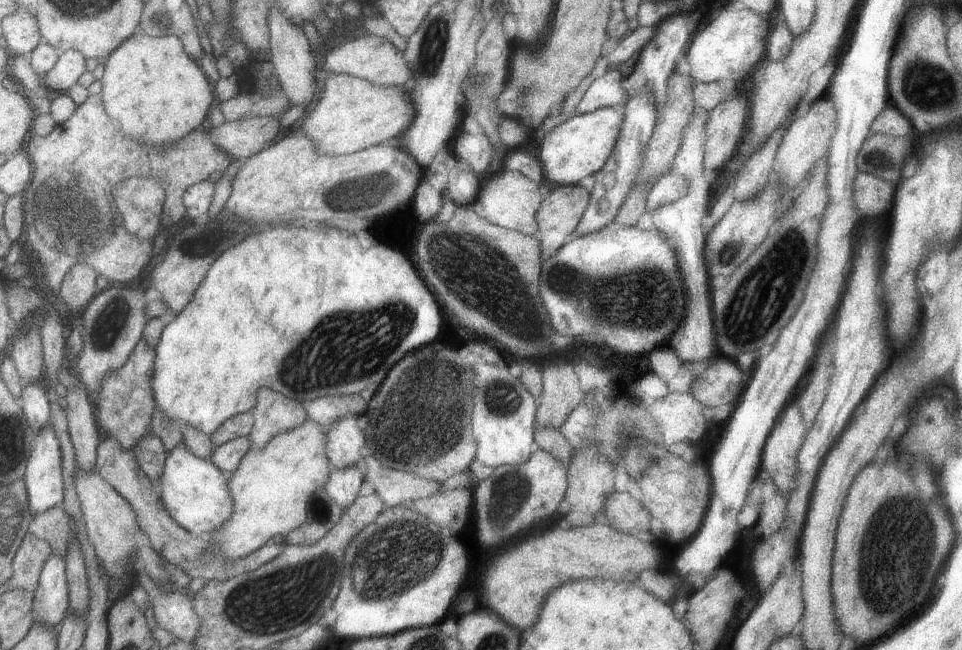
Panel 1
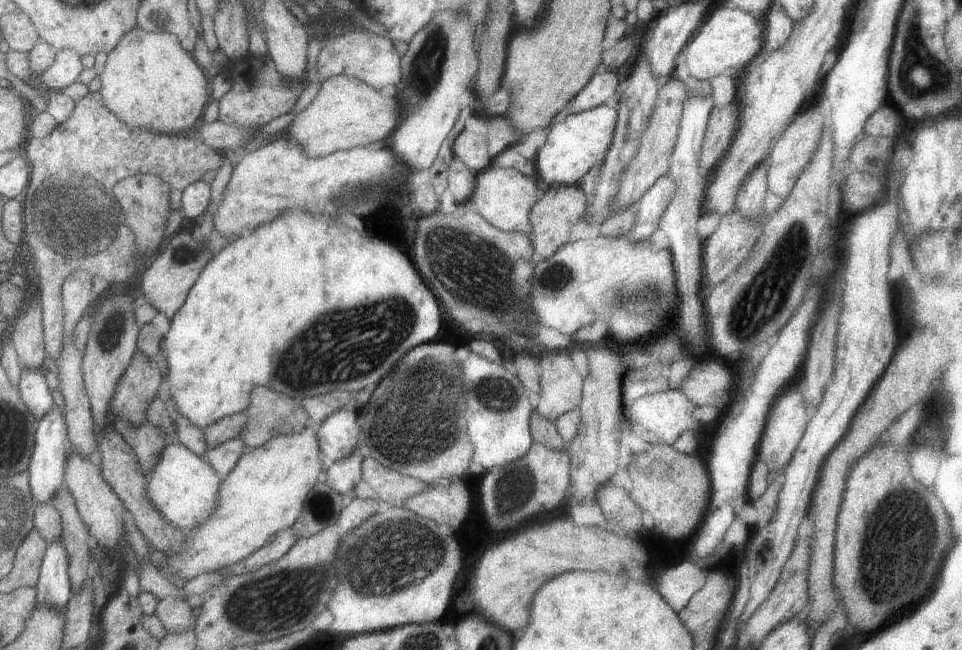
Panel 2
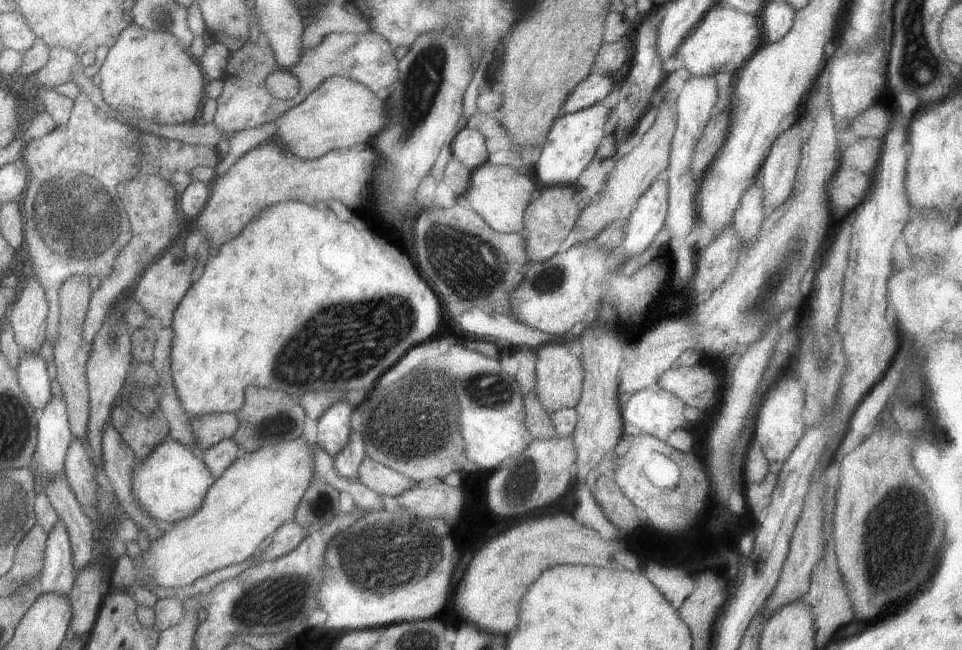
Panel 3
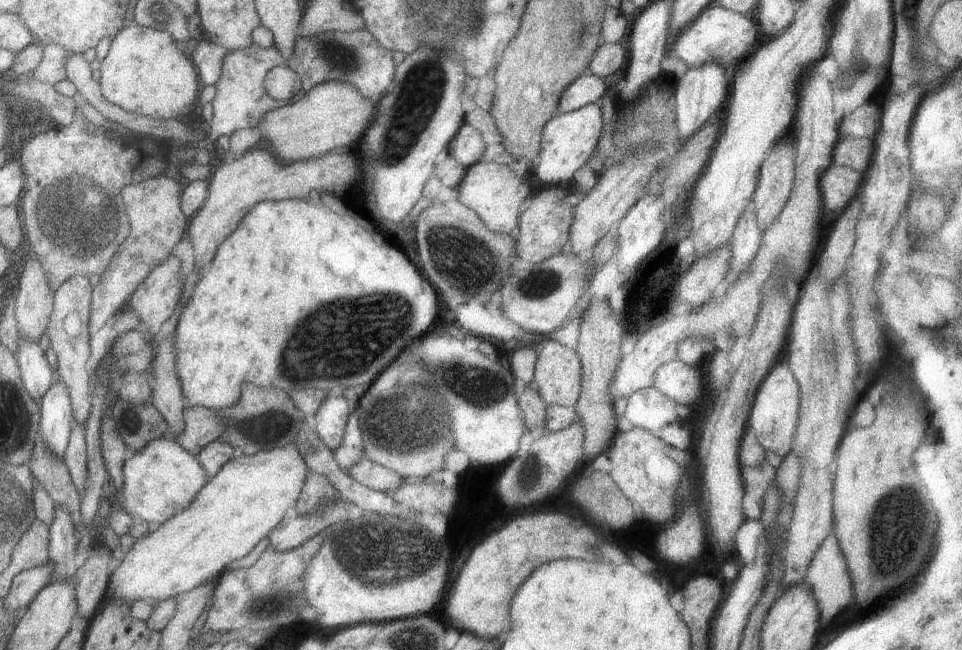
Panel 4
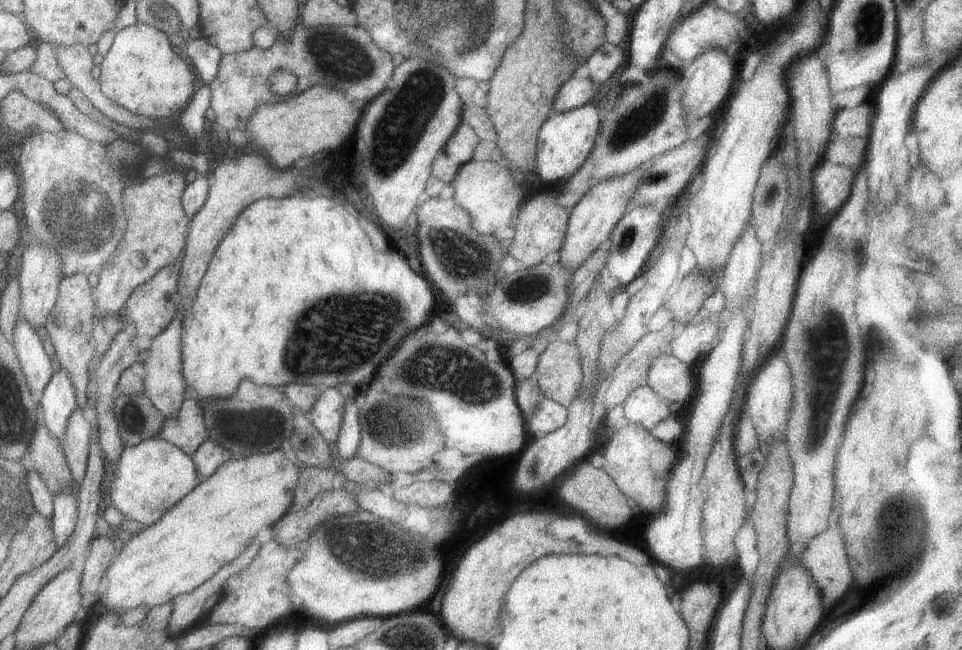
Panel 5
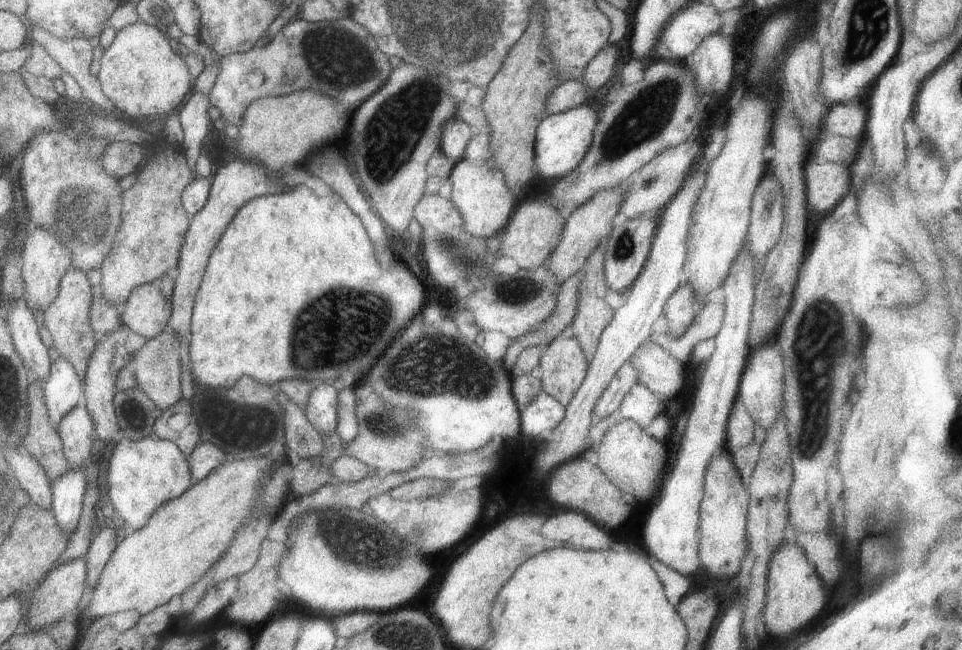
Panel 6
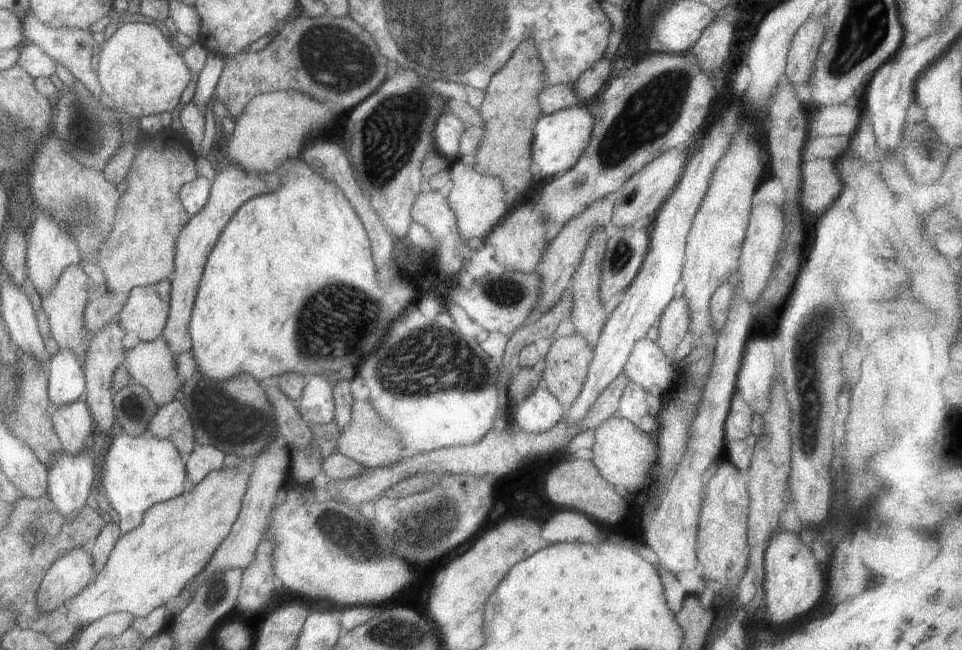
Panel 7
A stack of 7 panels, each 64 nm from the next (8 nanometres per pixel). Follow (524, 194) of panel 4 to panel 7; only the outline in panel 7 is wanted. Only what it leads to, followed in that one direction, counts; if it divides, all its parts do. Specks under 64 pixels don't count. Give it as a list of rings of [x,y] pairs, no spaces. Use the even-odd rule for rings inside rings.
[[[457,158],[457,164],[451,168],[451,192],[445,198],[447,206],[451,208],[455,220],[457,220],[457,230],[459,236],[469,242],[469,244],[481,244],[487,234],[507,216],[509,208],[505,206],[505,190],[503,190],[503,182],[499,178],[493,176],[483,176],[477,174],[471,166],[471,162],[463,162],[461,158]]]

